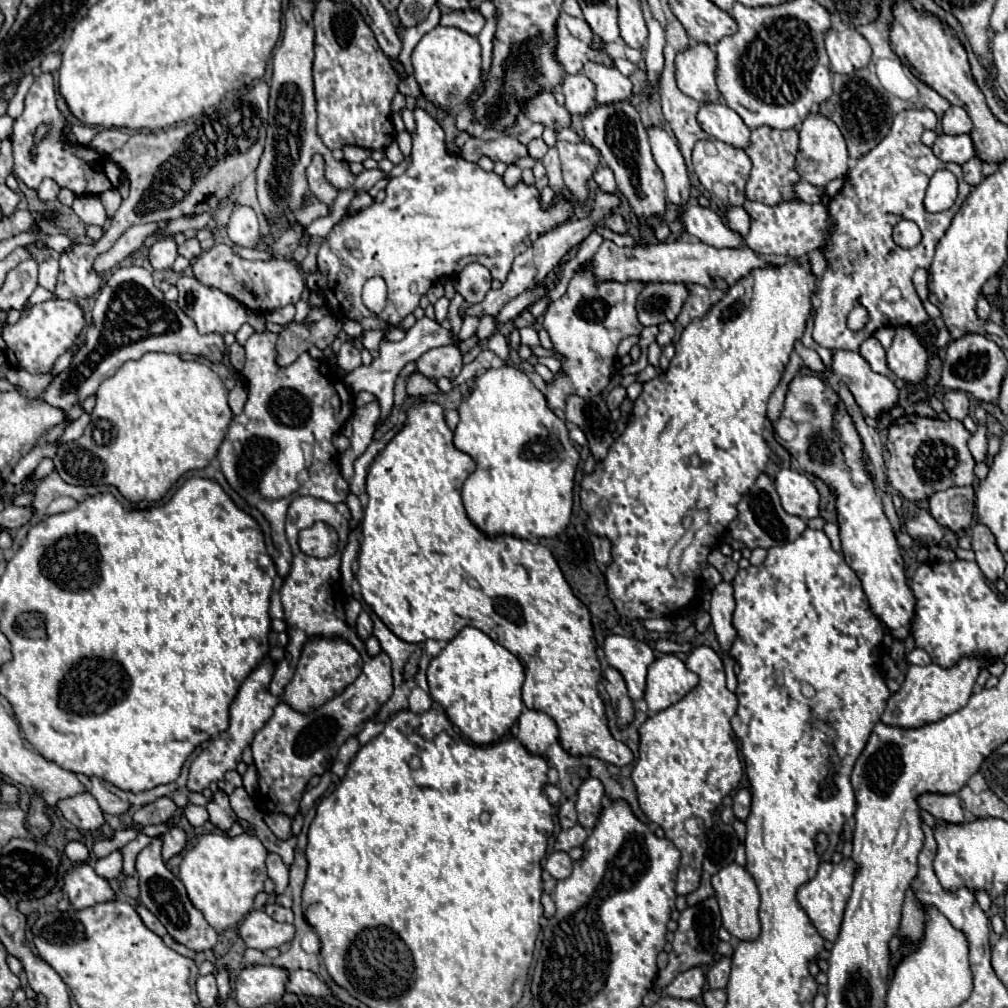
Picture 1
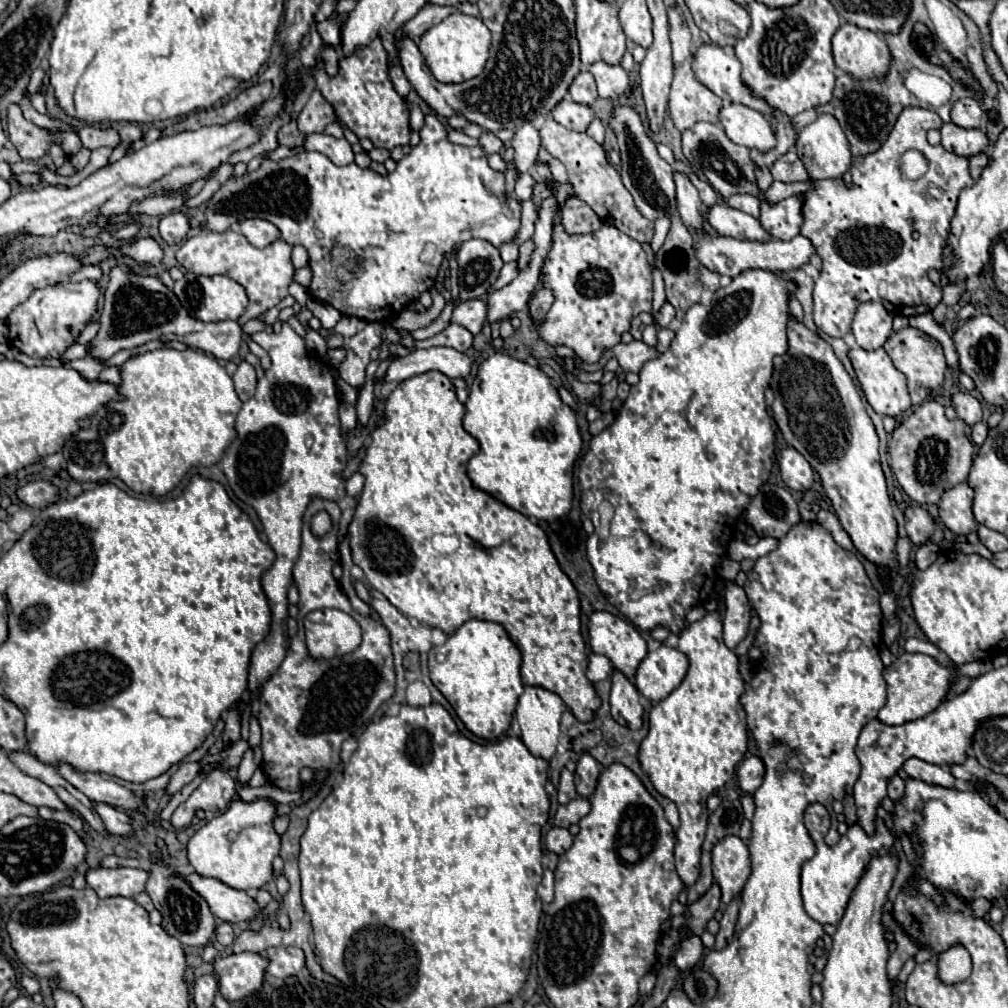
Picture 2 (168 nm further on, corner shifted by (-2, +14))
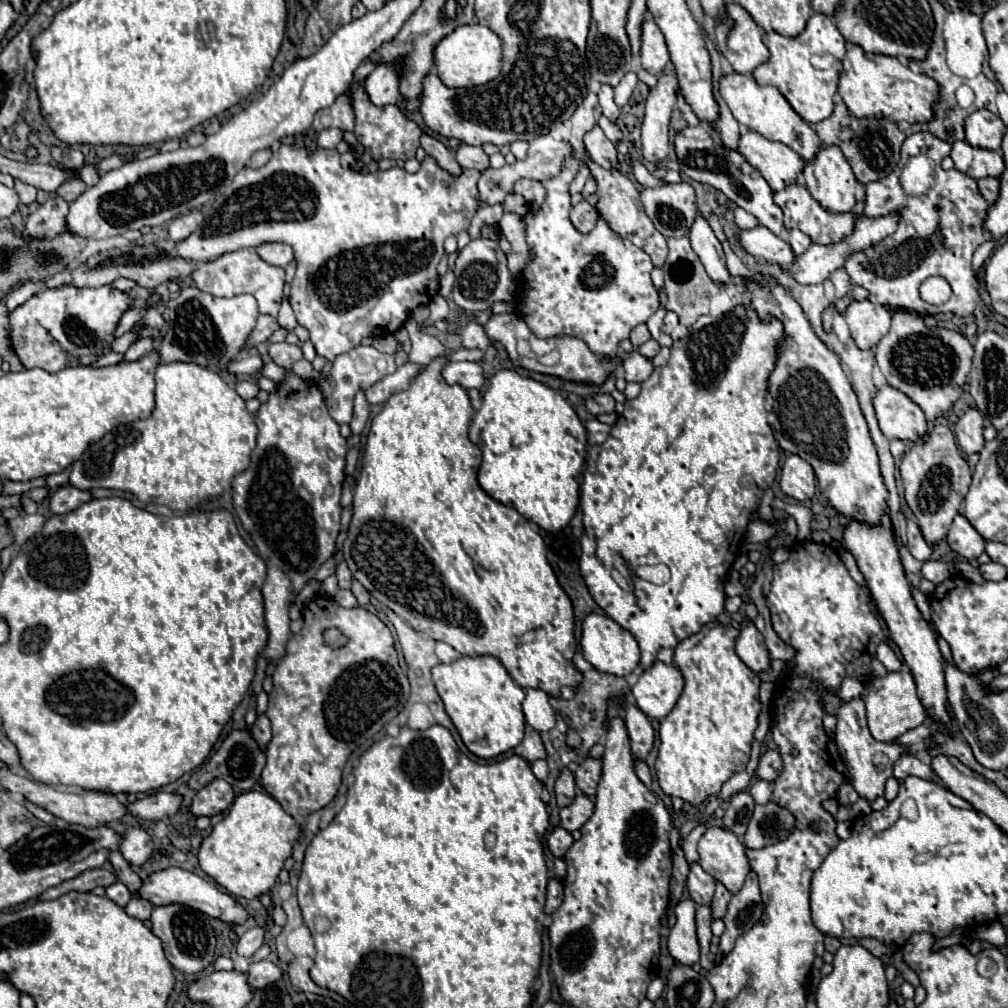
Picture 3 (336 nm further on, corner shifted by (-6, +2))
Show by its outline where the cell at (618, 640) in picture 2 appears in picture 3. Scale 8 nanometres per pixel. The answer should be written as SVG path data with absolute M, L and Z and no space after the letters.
M589 613L583 619L581 627L583 627L581 639L579 639L581 653L597 671L611 673L611 675L617 675L617 677L625 677L633 669L637 669L637 665L639 665L639 645L635 641L635 637L627 629L623 629L619 623L615 623L607 615Z

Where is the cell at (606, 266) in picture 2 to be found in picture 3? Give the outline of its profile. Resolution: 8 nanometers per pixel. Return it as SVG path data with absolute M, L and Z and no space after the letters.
M575 153L565 157L559 175L543 181L547 195L539 209L523 217L533 259L525 263L517 289L519 315L541 339L573 335L585 341L593 353L613 357L617 355L619 341L627 339L635 325L645 323L659 309L659 295L651 283L653 263L649 255L631 241L621 239L603 217L597 219L589 233L573 227L569 219L569 185L579 167L581 163Z

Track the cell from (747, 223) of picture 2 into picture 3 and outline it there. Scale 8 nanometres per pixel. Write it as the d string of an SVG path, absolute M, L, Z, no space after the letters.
M759 225L751 231L743 231L739 237L741 247L751 253L753 257L763 257L765 261L779 263L779 265L791 265L795 261L795 253L791 245L787 245L785 239L773 235L767 227Z

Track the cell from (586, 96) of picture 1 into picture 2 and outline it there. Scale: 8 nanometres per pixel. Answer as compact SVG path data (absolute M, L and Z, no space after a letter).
M581 71L575 81L571 83L569 95L575 103L585 103L585 105L593 105L597 99L597 87L595 87L595 79L591 77L589 71Z

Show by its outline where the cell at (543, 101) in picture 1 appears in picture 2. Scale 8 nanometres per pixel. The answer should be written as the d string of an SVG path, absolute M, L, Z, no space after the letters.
M571 99L559 101L559 105L555 105L555 109L551 111L551 117L559 125L563 125L567 129L573 129L573 131L585 131L587 125L595 119L593 111L587 105L575 103Z

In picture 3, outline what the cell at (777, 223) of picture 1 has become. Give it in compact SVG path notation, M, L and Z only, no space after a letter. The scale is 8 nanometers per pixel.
M799 229L789 231L789 233L787 233L787 241L789 241L789 245L793 247L795 255L803 255L803 253L809 249L809 245L811 245L811 239L809 239L805 233L801 233Z

